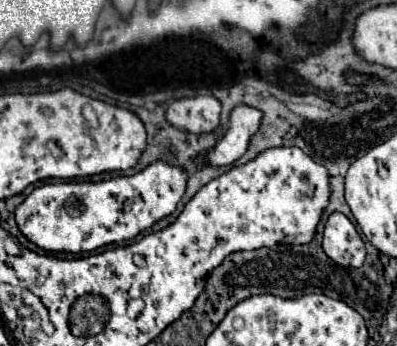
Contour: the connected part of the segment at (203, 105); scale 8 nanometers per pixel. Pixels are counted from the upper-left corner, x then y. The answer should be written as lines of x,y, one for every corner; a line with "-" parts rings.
211,95
185,97
167,107
167,121
189,133
211,133
219,127
221,103

